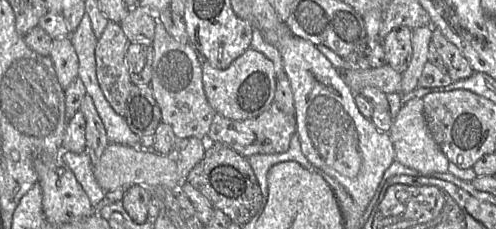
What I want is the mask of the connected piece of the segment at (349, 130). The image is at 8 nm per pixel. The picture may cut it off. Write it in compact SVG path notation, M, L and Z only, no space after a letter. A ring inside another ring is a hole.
M264 32L263 36L282 56L293 93L296 134L303 155L343 186L359 211L365 213L386 169L395 160L389 133L379 131L371 119L361 114L355 103L355 93L346 84L341 72L314 44L290 32Z

